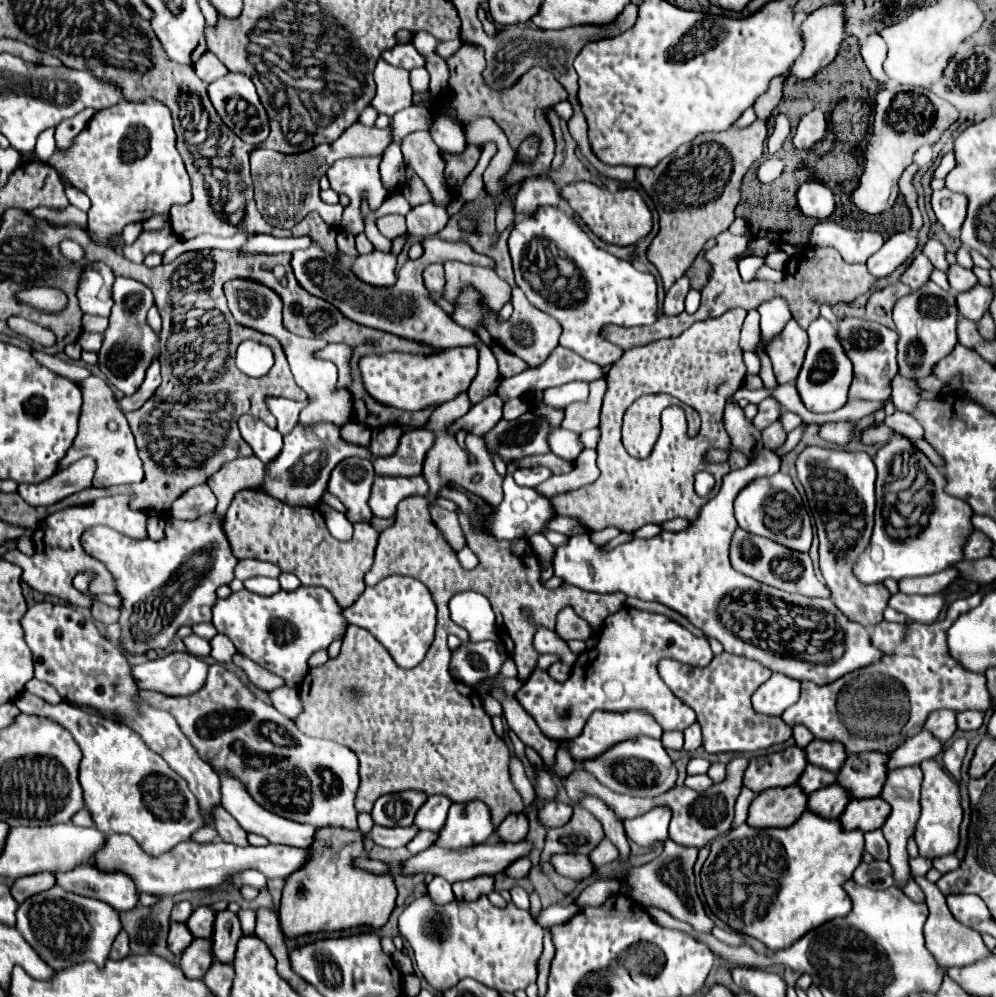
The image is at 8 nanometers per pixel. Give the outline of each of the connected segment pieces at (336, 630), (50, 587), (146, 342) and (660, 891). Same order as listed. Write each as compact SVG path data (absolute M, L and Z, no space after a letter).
M298 587L292 593L278 591L270 597L242 589L228 599L218 599L212 613L214 627L234 643L238 653L256 661L270 673L284 677L284 683L292 689L300 687L308 671L308 657L314 651L328 647L334 637L342 637L348 625L340 605L324 587Z
M118 495L118 497L96 499L88 507L82 505L82 507L68 507L68 509L62 509L62 511L56 511L40 523L40 525L44 525L44 531L40 533L40 539L36 539L34 557L28 557L24 553L20 553L18 549L12 549L12 551L4 553L2 559L12 561L14 565L20 565L22 571L24 571L22 573L24 583L28 583L34 591L40 591L44 595L60 597L60 599L68 601L70 605L90 607L90 599L72 587L72 579L78 573L82 573L82 571L92 571L94 573L94 579L88 585L90 593L114 593L116 589L114 589L114 579L106 571L106 567L100 561L92 559L90 555L86 555L82 551L80 535L94 525L106 525L106 527L118 529L118 533L124 533L132 539L144 539L146 537L146 515L140 513L140 511L132 511L128 507L128 501L130 501L130 497Z
M116 277L112 297L114 307L110 313L110 327L104 333L104 345L98 351L98 367L118 391L122 391L124 395L132 395L142 385L144 373L152 357L156 355L156 335L146 325L146 313L154 305L154 297L144 283L128 277Z
M668 839L664 843L664 851L662 851L660 857L654 859L652 863L648 863L648 865L632 869L626 883L632 887L632 899L638 901L640 905L660 907L660 909L668 911L672 917L690 923L696 931L710 933L714 923L712 923L712 919L706 917L704 907L702 907L702 903L698 899L698 893L696 893L696 885L694 885L692 867L694 867L696 855L698 855L698 849L684 847L684 845L678 845L678 843Z

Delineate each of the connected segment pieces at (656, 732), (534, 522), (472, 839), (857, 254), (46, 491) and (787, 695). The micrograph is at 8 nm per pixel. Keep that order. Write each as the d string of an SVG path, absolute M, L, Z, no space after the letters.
M598 710L596 713L592 713L590 719L586 721L582 735L560 743L560 747L566 747L568 753L572 755L572 759L576 763L580 763L580 761L588 761L592 757L600 757L600 753L604 753L604 749L612 749L612 745L616 745L620 741L628 741L632 737L642 737L642 735L652 737L652 739L662 737L660 725L656 725L656 721L650 715L646 715L646 713L610 713L610 711Z
M506 475L506 479L504 479L504 501L498 507L494 507L494 513L492 515L482 516L476 513L474 511L474 505L468 501L468 497L451 488L442 488L438 495L439 498L449 499L456 503L460 509L464 509L470 515L470 520L476 528L484 528L490 534L496 535L498 539L516 539L516 537L530 539L532 535L542 533L554 547L568 543L568 537L566 535L554 533L554 531L544 531L544 525L554 517L550 501L546 497L540 497L534 489L526 489L526 487L516 485L514 479L512 479L512 475Z
M482 801L454 803L448 811L444 827L438 831L436 847L442 849L464 849L468 845L478 845L492 837L496 827L490 821L490 811Z
M822 221L810 233L809 247L832 246L848 263L866 263L884 245L880 233L850 231L834 221Z
M84 457L72 463L68 469L48 477L48 481L42 481L40 485L20 485L18 493L26 499L30 505L52 505L60 499L78 493L92 485L94 475L94 459Z
M772 673L772 677L756 689L752 695L752 705L764 715L782 715L800 697L800 683L782 673Z

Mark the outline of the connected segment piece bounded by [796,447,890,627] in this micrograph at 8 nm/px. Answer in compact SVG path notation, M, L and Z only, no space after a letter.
M806 447L796 459L796 471L816 521L820 537L820 571L832 591L834 603L850 621L874 627L882 621L882 611L890 593L882 583L862 585L850 569L858 553L866 549L874 527L874 459L866 451Z

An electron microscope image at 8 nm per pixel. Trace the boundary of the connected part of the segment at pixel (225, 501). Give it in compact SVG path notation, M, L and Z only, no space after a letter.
M254 455L234 459L228 465L224 465L216 475L212 475L208 479L208 485L218 499L216 511L220 515L224 515L226 509L230 507L232 497L238 491L242 491L246 487L254 489L256 483L260 483L262 479L264 479L264 463L260 459L256 459Z

